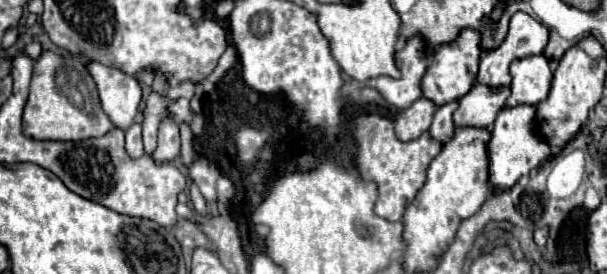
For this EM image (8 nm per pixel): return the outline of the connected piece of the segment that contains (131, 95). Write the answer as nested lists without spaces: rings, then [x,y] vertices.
[[[90,61],[86,63],[86,67],[98,87],[102,109],[106,111],[110,121],[120,129],[128,129],[134,123],[142,99],[142,89],[138,81],[98,61]]]

